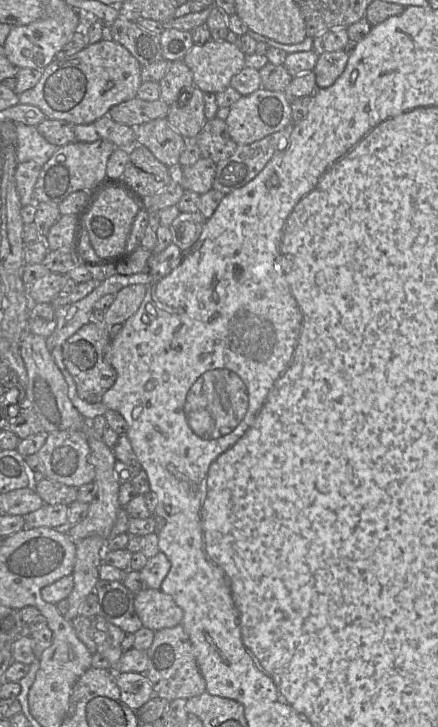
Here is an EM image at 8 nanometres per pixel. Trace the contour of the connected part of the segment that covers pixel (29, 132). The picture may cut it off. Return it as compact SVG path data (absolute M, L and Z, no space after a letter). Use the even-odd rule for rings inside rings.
M16 123L16 157L19 163L33 160L44 165L58 146L47 141L36 126Z

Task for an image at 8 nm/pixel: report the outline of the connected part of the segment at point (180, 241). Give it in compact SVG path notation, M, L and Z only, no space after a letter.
M180 212L169 225L172 243L181 251L190 248L199 238L205 217L199 212Z

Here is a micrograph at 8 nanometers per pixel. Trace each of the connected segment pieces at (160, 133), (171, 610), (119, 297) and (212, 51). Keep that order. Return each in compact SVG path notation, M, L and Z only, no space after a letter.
M157 118L135 129L135 143L147 147L153 155L169 168L177 168L186 139L166 118Z
M144 588L134 595L135 611L142 626L153 631L181 624L183 610L161 589Z
M132 284L122 288L115 296L114 302L105 312L107 326L124 324L139 309L146 295L147 285Z
M229 32L226 40L194 44L183 61L192 71L193 84L202 92L219 93L245 67L245 54Z

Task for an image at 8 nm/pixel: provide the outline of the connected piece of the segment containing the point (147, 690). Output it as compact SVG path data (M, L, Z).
M115 673L115 682L120 690L121 701L134 711L155 695L144 673Z

